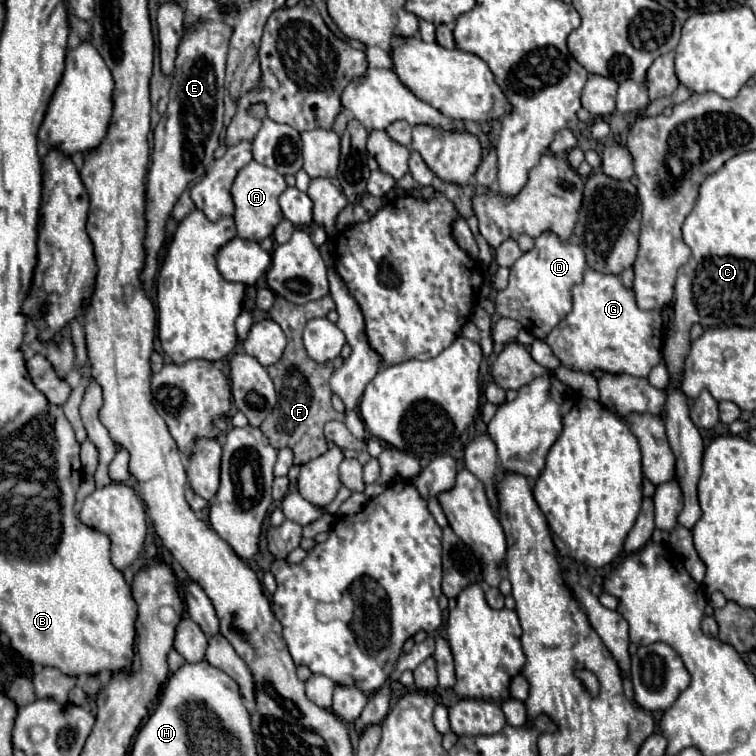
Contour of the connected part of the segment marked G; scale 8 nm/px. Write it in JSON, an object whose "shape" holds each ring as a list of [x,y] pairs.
{"shape":[[[586,269],[582,283],[572,287],[572,311],[560,321],[560,327],[554,327],[546,337],[552,353],[566,369],[580,373],[594,373],[600,369],[634,377],[648,377],[650,369],[662,363],[662,341],[662,315],[638,309],[634,293],[622,287],[620,277],[602,275],[594,269]]]}

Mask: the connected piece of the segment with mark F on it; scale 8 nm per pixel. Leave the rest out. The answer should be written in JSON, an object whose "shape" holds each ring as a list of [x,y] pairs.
{"shape":[[[330,295],[324,299],[318,299],[316,303],[306,303],[304,307],[296,307],[296,303],[288,303],[286,299],[276,297],[274,307],[270,311],[270,317],[282,327],[288,345],[284,349],[284,355],[268,367],[268,373],[272,375],[272,381],[276,383],[276,393],[278,393],[278,403],[274,411],[268,415],[268,419],[260,425],[262,433],[268,437],[270,445],[274,449],[292,449],[294,451],[294,465],[304,465],[322,453],[326,453],[328,443],[324,439],[322,427],[330,419],[344,419],[344,413],[334,411],[330,397],[332,389],[328,387],[328,379],[332,377],[332,371],[336,371],[344,359],[334,359],[328,363],[316,363],[308,357],[304,343],[302,343],[302,331],[306,323],[312,317],[326,317],[328,311],[334,309],[334,301]]]}

